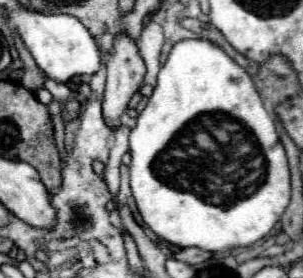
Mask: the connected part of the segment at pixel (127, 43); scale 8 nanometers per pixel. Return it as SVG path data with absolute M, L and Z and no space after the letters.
M118 36L114 42L114 50L108 54L106 68L108 82L102 102L102 114L108 126L118 128L132 94L138 92L144 84L146 66L138 54L136 42L128 36Z

